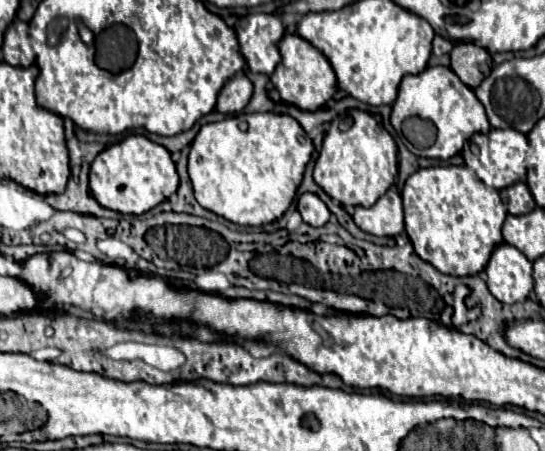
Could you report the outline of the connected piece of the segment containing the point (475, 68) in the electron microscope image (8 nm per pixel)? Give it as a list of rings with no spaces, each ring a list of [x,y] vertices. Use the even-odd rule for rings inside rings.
[[[457,42],[451,50],[451,70],[461,78],[461,82],[469,88],[479,86],[487,74],[491,74],[493,60],[491,54],[473,44],[473,42]]]

